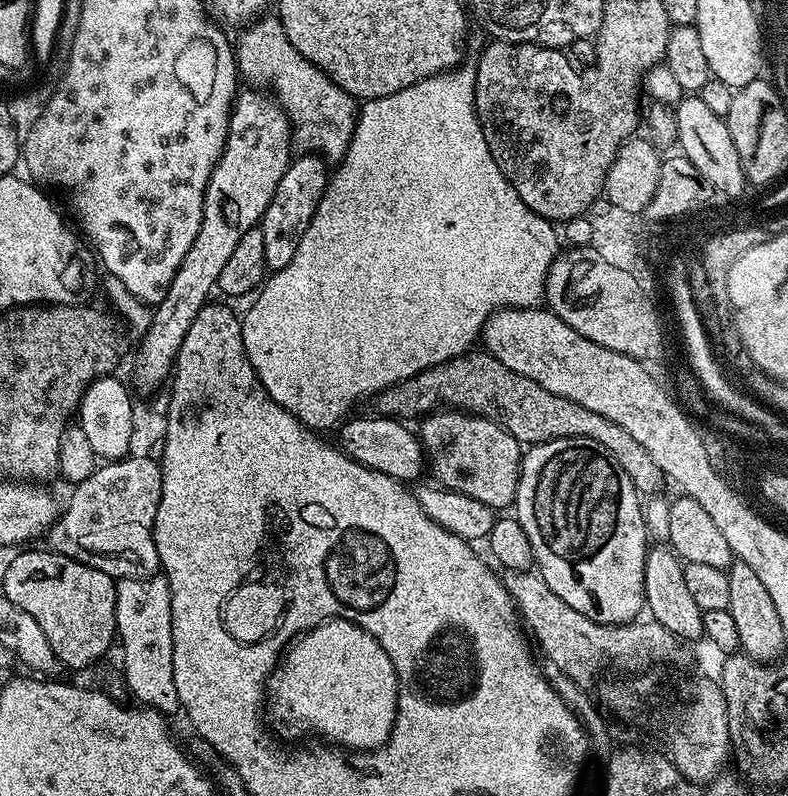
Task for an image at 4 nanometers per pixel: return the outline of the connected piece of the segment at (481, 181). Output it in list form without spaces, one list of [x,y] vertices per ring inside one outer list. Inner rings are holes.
[[[464,62],[457,67],[449,68],[447,72],[440,72],[436,76],[426,78],[422,82],[414,82],[414,86],[406,86],[406,90],[398,90],[394,94],[386,94],[386,98],[374,98],[373,100],[363,101],[358,108],[356,129],[350,138],[350,146],[346,150],[344,157],[335,165],[334,171],[331,173],[328,181],[328,189],[320,195],[320,201],[314,210],[314,218],[310,218],[310,226],[306,226],[302,238],[298,242],[298,250],[294,250],[294,258],[290,262],[290,266],[275,269],[275,271],[265,279],[262,287],[259,289],[258,295],[255,297],[257,300],[253,302],[252,309],[246,314],[243,313],[242,338],[246,346],[246,354],[258,374],[262,386],[266,386],[270,398],[274,398],[274,402],[278,402],[278,406],[282,406],[290,414],[297,416],[307,428],[324,430],[320,428],[333,427],[332,429],[335,429],[337,425],[351,413],[348,411],[350,411],[359,400],[364,400],[367,396],[368,399],[375,397],[376,393],[381,392],[384,388],[394,386],[406,378],[414,378],[414,374],[422,374],[422,370],[430,370],[430,366],[438,366],[450,358],[464,355],[465,352],[469,351],[469,349],[475,345],[472,344],[475,340],[477,343],[477,341],[481,339],[484,331],[484,323],[492,317],[492,313],[498,312],[502,308],[534,308],[544,300],[544,287],[546,286],[548,271],[552,263],[556,261],[562,245],[560,245],[559,238],[556,237],[555,230],[552,229],[555,228],[553,221],[542,218],[538,214],[534,214],[534,210],[530,210],[530,206],[526,206],[526,202],[522,202],[522,198],[518,198],[518,190],[514,190],[514,186],[510,186],[510,182],[502,174],[498,162],[494,162],[490,146],[482,134],[480,119],[476,117],[476,107],[474,106],[475,81],[475,63]]]

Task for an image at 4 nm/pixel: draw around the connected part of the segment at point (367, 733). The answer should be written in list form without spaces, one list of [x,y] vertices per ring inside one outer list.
[[[325,620],[292,641],[272,674],[268,698],[277,726],[290,734],[312,731],[351,751],[375,751],[388,741],[396,721],[399,679],[390,654],[362,626],[352,620]]]

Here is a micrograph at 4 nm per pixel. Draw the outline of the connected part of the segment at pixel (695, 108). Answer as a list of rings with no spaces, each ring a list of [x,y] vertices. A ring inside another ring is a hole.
[[[698,94],[685,95],[675,105],[675,112],[677,116],[676,144],[682,155],[690,162],[694,162],[698,174],[702,174],[702,178],[706,178],[711,185],[717,184],[727,192],[738,192],[741,184],[738,150],[734,147],[734,138],[730,138],[727,119],[712,113]]]

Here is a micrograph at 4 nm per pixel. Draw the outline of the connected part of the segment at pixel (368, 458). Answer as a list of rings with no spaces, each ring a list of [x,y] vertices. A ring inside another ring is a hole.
[[[372,414],[369,420],[364,416],[358,417],[357,420],[352,419],[345,419],[339,425],[338,447],[354,462],[401,482],[412,482],[408,480],[416,480],[426,472],[424,446],[420,443],[419,435],[413,429],[412,432],[408,429],[411,427],[407,423],[379,414]]]

